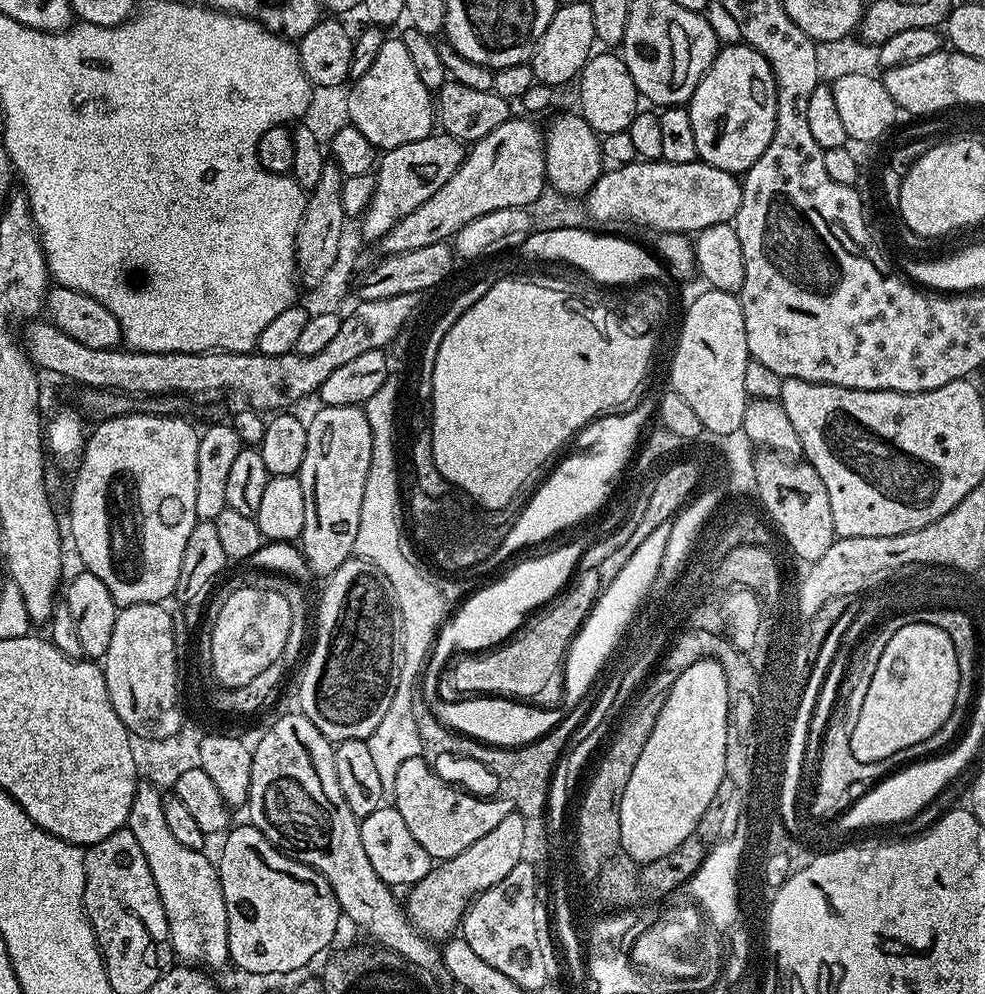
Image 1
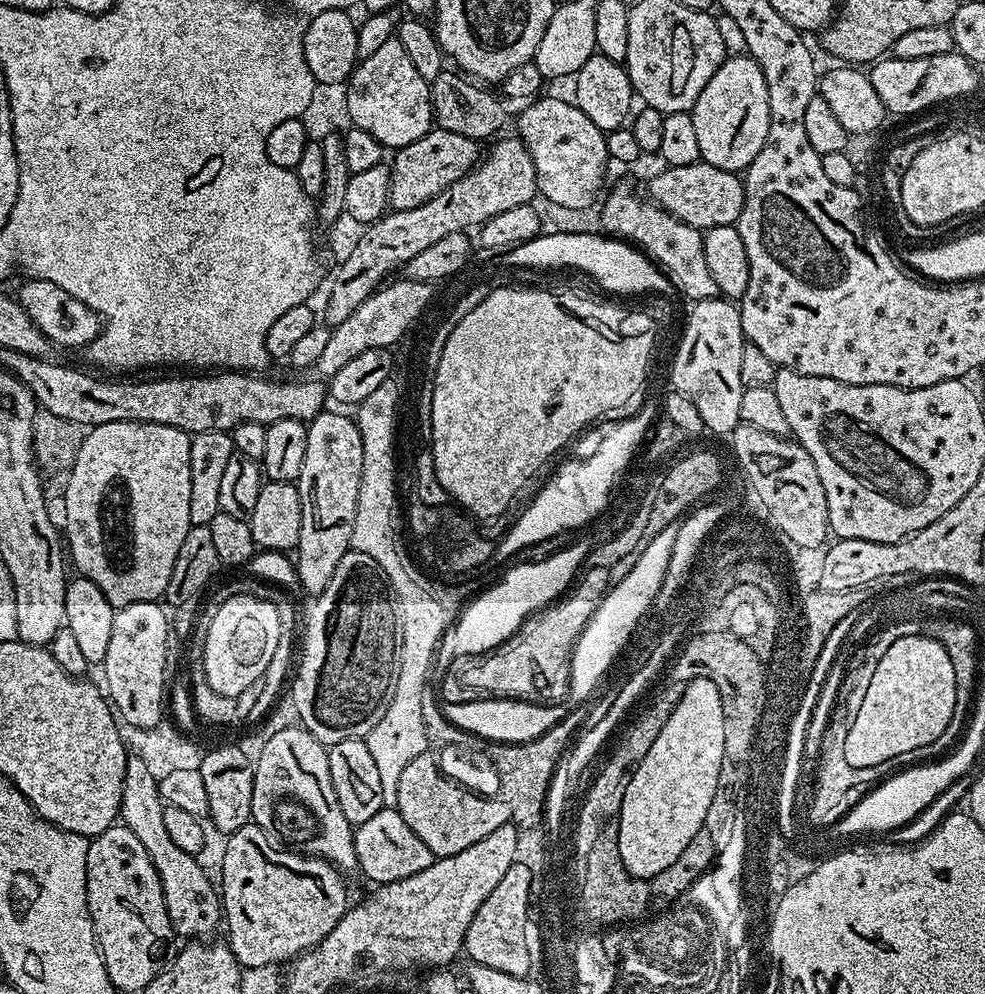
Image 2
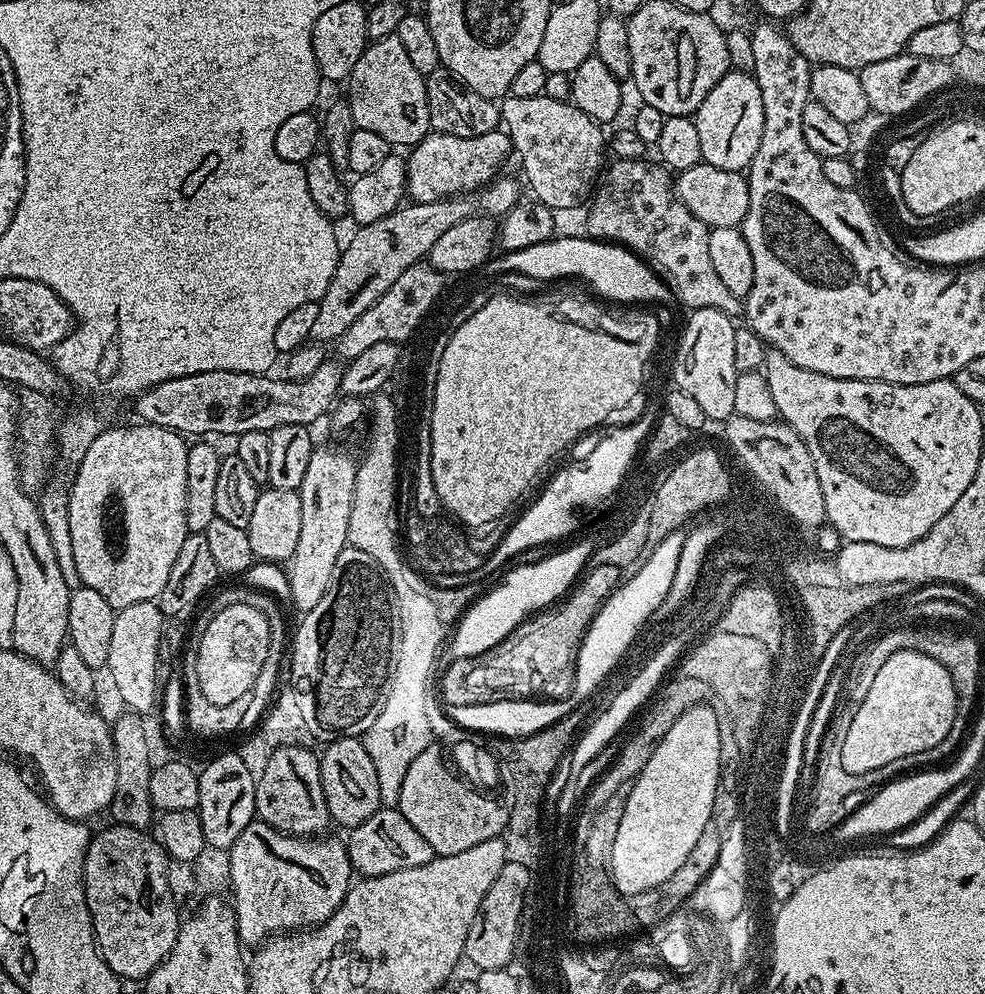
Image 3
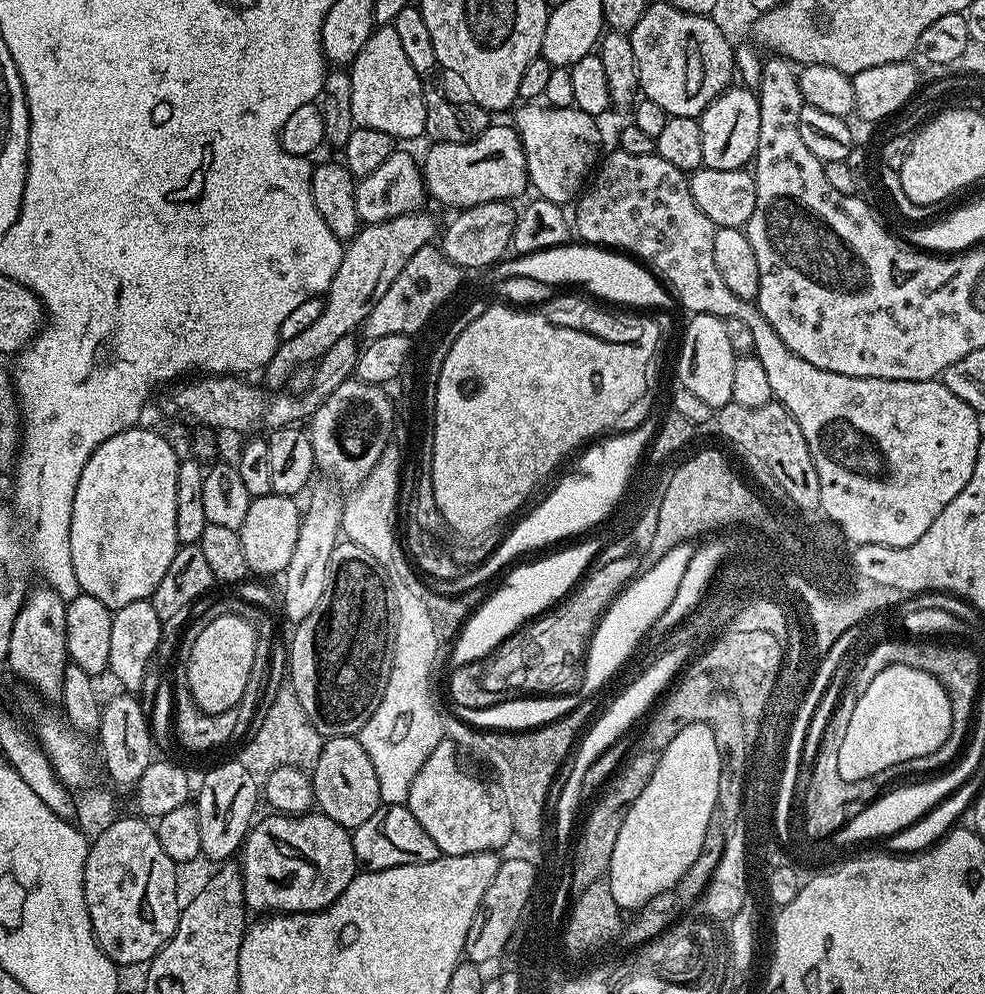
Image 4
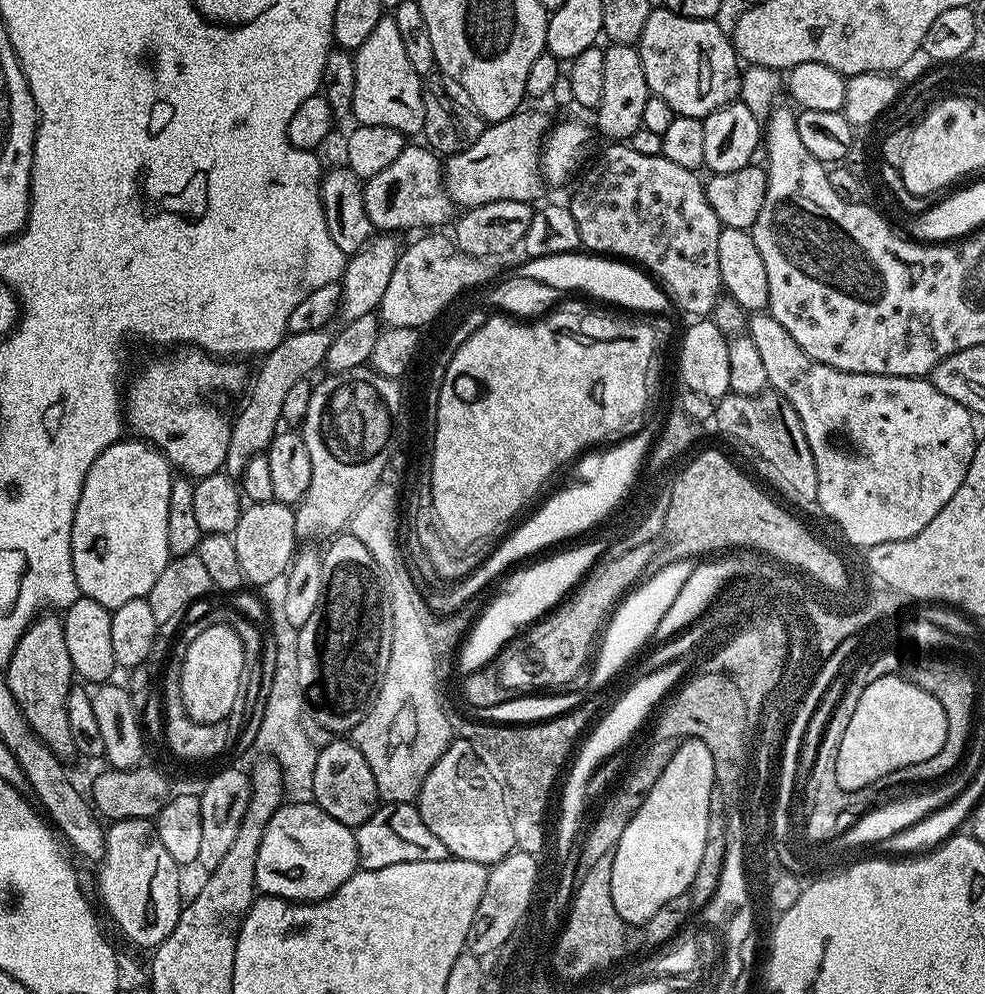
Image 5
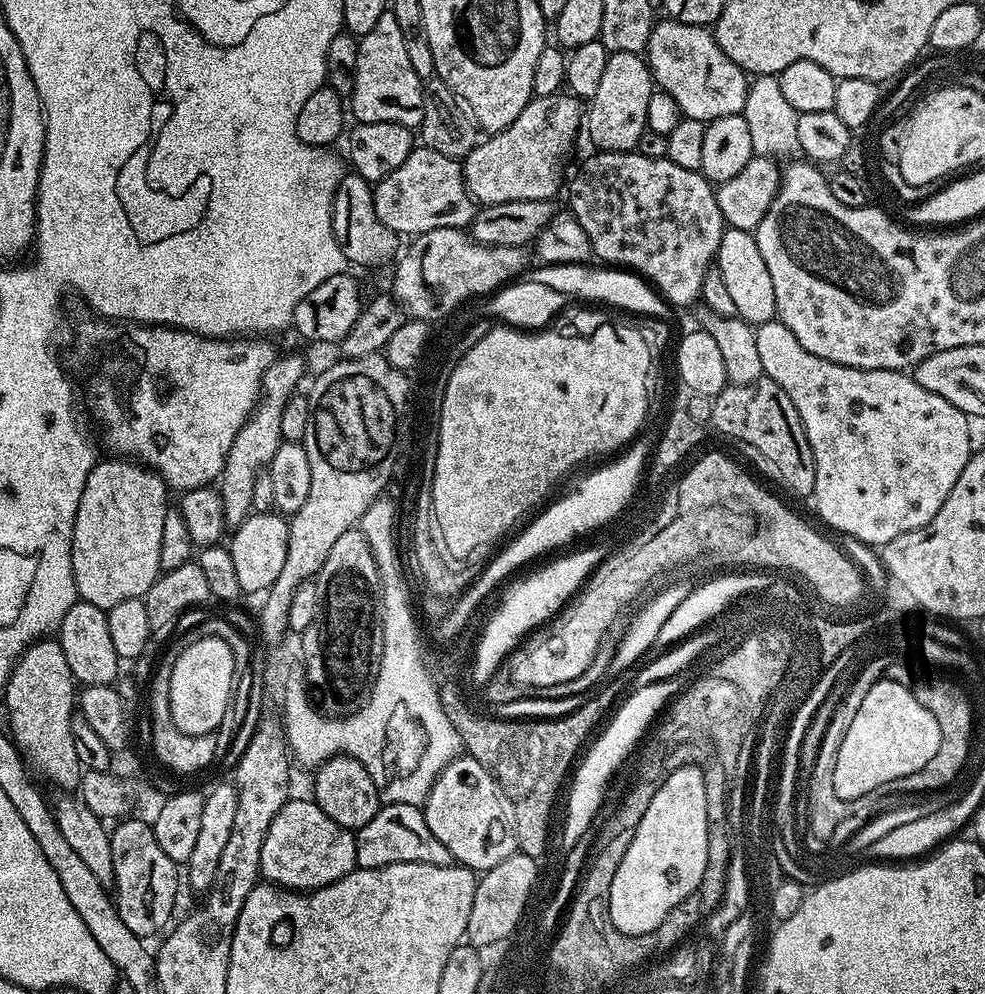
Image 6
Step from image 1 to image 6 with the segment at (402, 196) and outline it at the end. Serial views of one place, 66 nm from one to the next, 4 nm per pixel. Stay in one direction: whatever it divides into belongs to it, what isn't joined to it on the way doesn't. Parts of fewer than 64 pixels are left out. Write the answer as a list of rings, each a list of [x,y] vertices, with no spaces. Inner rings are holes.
[[[557,94],[555,96],[537,96],[533,95],[531,102],[522,110],[522,114],[518,114],[518,118],[514,118],[514,122],[510,122],[510,126],[506,126],[501,132],[493,132],[485,135],[475,146],[470,150],[468,156],[463,157],[462,167],[464,169],[464,181],[468,187],[468,193],[472,195],[473,200],[477,205],[485,206],[489,204],[498,204],[504,202],[534,202],[535,200],[552,200],[556,195],[561,195],[562,185],[565,183],[566,175],[564,176],[564,159],[568,156],[568,151],[572,148],[572,143],[576,140],[576,135],[581,135],[582,121],[586,116],[586,108],[582,103],[581,97],[571,94]]]

